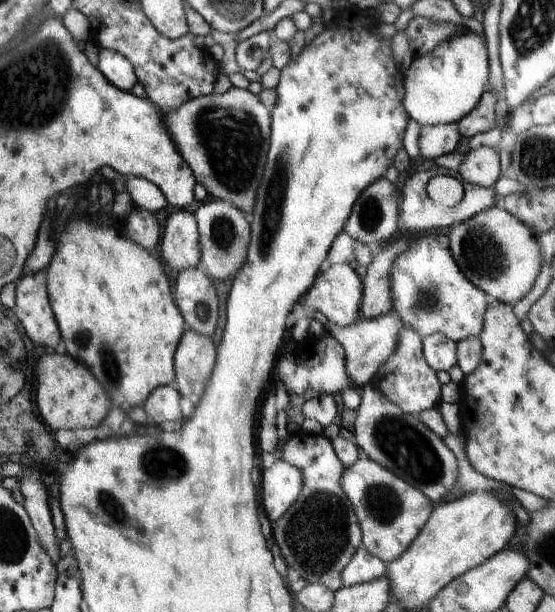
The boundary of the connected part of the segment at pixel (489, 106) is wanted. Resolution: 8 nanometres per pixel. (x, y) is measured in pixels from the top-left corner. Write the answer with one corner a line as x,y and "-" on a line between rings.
488,86
479,101
481,108
472,110
457,121
457,128
462,138
471,138
497,126
494,108
499,99
500,96

